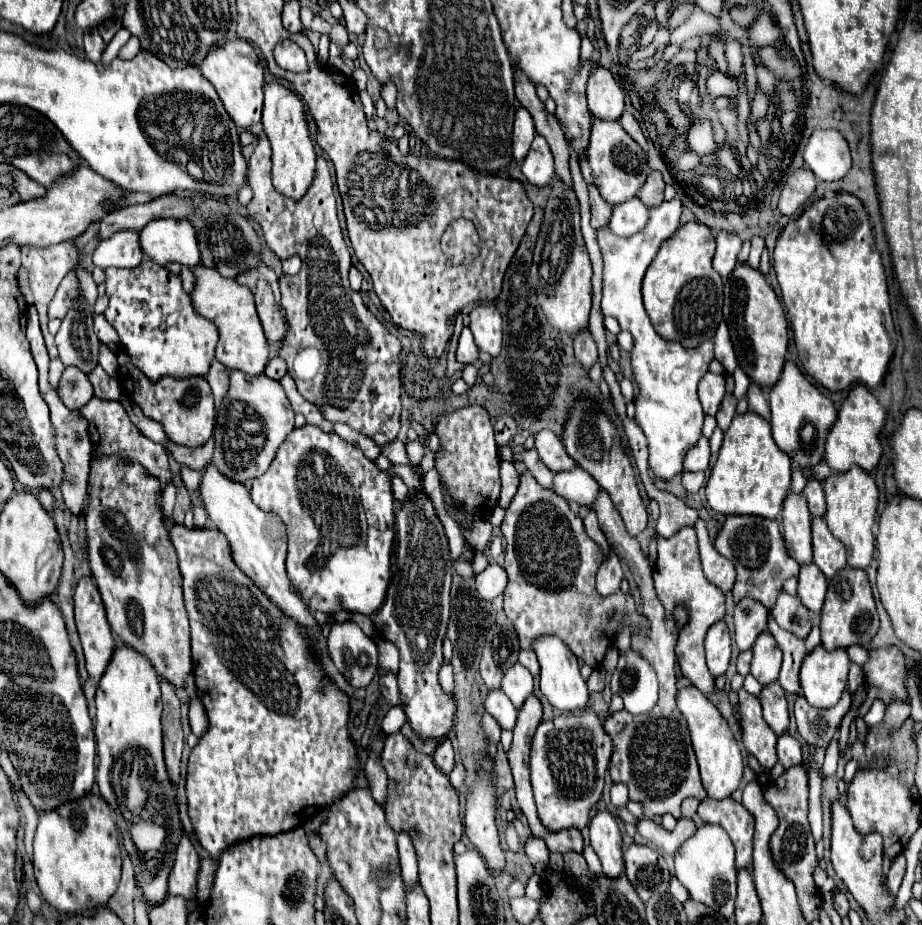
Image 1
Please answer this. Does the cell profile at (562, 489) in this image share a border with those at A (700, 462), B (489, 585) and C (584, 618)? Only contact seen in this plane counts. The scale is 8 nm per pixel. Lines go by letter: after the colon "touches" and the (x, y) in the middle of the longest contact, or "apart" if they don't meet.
A: apart
B: apart
C: touches (559, 495)

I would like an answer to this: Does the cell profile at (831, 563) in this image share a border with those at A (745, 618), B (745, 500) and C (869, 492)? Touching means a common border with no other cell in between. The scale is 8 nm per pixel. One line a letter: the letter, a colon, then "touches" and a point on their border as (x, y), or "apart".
A: apart
B: apart
C: touches (836, 539)

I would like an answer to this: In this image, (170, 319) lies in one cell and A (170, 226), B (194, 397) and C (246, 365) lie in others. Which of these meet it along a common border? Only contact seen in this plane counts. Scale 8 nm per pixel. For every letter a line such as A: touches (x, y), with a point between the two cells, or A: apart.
A: touches (154, 262)
B: touches (159, 379)
C: touches (206, 319)

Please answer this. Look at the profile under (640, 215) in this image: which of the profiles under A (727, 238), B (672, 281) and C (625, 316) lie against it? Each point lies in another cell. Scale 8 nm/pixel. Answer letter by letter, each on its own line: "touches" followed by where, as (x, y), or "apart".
A: apart
B: apart
C: touches (634, 232)

